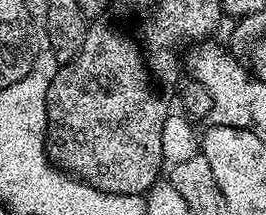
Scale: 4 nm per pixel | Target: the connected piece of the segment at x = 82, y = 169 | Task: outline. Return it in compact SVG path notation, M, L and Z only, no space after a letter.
M95 29L95 33L85 35L85 43L81 43L81 51L72 61L65 61L60 64L55 73L53 83L49 83L47 92L47 159L57 169L64 173L70 173L72 177L77 177L88 185L97 187L106 193L116 193L117 195L146 195L160 180L159 172L164 172L165 162L161 155L161 131L165 127L166 115L163 114L163 101L155 97L156 89L147 89L147 77L143 77L143 65L139 65L139 53L135 53L135 45L131 41L123 41L119 33L111 33L111 29Z

